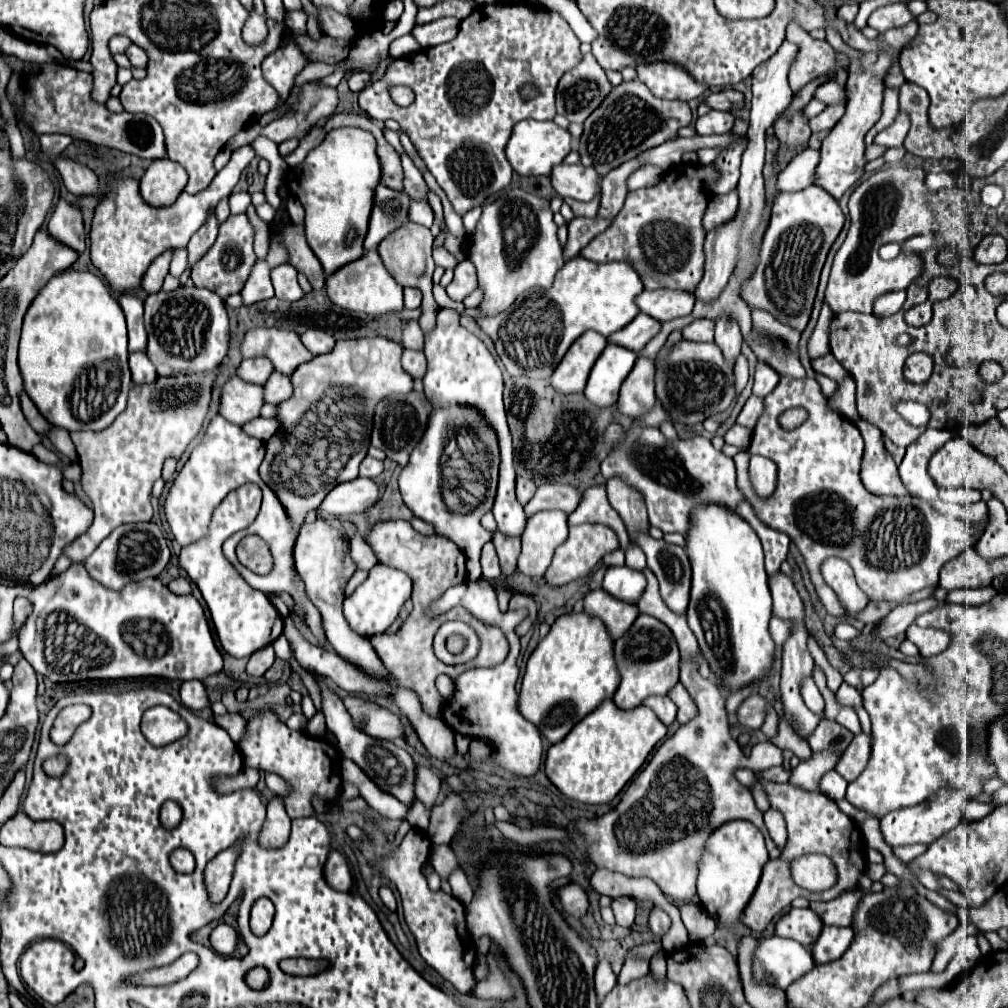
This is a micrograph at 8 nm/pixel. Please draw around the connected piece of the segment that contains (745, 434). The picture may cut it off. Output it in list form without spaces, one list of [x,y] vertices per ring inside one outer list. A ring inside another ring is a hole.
[[[737,424],[725,434],[725,442],[733,444],[733,446],[737,446],[741,450],[749,446],[749,440],[751,440],[751,430],[743,428],[743,426],[737,426]]]

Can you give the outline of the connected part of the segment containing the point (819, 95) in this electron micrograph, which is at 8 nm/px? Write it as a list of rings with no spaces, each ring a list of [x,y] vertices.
[[[833,76],[833,78],[829,78],[827,82],[823,82],[819,88],[817,88],[817,92],[815,92],[815,96],[813,96],[815,100],[819,100],[819,102],[823,102],[825,106],[835,106],[835,104],[847,104],[847,92],[845,92],[845,88],[837,82],[837,76]]]

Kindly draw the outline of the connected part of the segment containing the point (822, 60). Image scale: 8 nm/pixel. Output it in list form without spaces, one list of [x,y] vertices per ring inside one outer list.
[[[795,20],[787,26],[787,40],[797,44],[797,56],[789,70],[789,86],[799,92],[813,78],[835,66],[835,50],[825,40],[813,40]]]

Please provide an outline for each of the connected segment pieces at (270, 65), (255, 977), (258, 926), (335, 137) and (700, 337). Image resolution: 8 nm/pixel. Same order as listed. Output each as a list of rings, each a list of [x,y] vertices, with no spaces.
[[[289,36],[287,46],[275,50],[271,54],[271,58],[267,58],[263,62],[265,80],[269,80],[269,84],[273,84],[277,88],[277,92],[281,94],[281,104],[287,100],[287,96],[295,84],[295,78],[305,68],[305,64],[307,64],[307,56],[301,50],[295,36]]]
[[[255,966],[251,968],[247,974],[245,974],[245,984],[253,990],[265,990],[269,986],[269,974],[267,974],[267,968],[261,968],[261,966]]]
[[[259,898],[251,910],[251,932],[255,936],[267,934],[275,916],[275,906],[269,898]]]
[[[337,128],[307,154],[299,168],[289,170],[285,184],[305,208],[305,234],[327,276],[361,258],[373,206],[373,190],[381,168],[375,154],[375,138],[363,128]]]
[[[695,320],[683,328],[683,340],[691,342],[713,342],[713,320]]]

